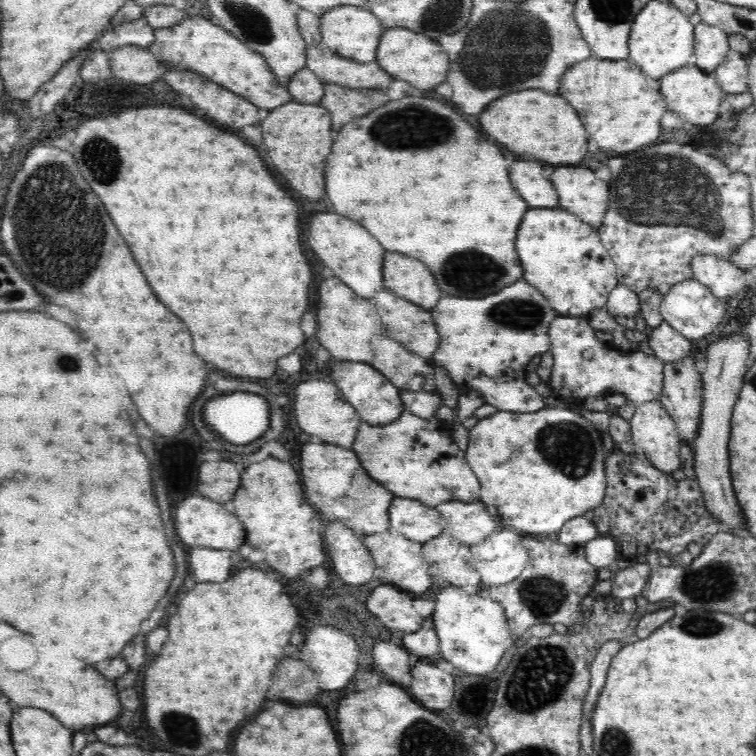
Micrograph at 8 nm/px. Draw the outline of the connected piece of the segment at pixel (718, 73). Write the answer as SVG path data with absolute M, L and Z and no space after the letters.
M730 49L713 72L724 94L742 94L748 91L746 60L743 55Z

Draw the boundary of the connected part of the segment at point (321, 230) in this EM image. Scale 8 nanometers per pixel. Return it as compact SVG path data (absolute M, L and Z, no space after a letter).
M326 212L316 214L308 222L308 234L306 234L308 246L314 250L314 254L338 276L338 278L350 286L358 296L370 298L375 292L385 288L383 285L383 258L384 248L370 236L360 224L346 220L338 214Z

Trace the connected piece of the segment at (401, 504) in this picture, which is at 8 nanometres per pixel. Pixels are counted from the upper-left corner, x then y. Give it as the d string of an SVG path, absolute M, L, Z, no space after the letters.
M409 498L393 499L387 516L390 528L402 537L422 544L444 532L445 524L435 508Z

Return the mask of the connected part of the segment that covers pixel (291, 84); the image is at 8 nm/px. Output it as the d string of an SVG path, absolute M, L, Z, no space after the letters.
M308 67L297 70L287 82L287 90L302 104L318 105L324 94L323 81Z

